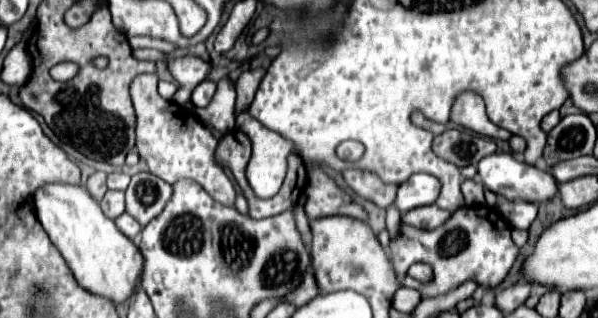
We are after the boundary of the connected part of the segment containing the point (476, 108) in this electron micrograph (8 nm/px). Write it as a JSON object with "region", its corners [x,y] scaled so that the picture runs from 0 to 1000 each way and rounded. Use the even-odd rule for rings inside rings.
{"region":[[[778,292],[778,299],[761,305],[758,336],[754,336],[754,381],[771,399],[781,399],[801,425],[814,425],[821,437],[851,437],[855,431],[855,418],[824,393],[814,374],[808,305],[794,299],[794,292]]]}

